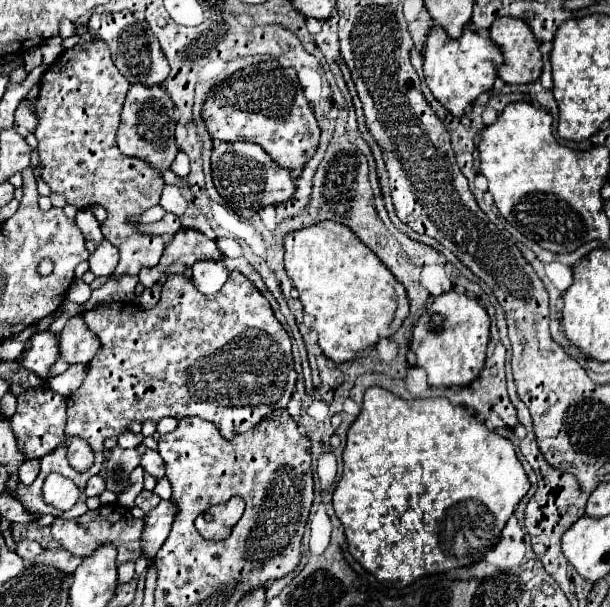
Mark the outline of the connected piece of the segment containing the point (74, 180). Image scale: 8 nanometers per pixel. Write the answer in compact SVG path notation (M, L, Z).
M76 24L74 34L80 36L78 44L58 56L58 60L44 72L40 82L40 100L38 100L38 158L40 158L40 178L48 182L52 192L64 194L68 204L76 206L78 210L90 206L104 206L108 212L108 220L102 224L104 238L114 244L120 252L120 262L116 266L116 276L124 274L138 274L140 268L156 266L162 252L164 240L162 236L144 236L138 232L138 224L130 224L128 216L140 216L144 210L156 206L160 202L160 194L164 188L162 174L148 166L144 160L124 156L116 146L116 130L118 130L118 116L122 104L126 100L130 82L118 72L114 66L108 46L98 40L88 26Z

